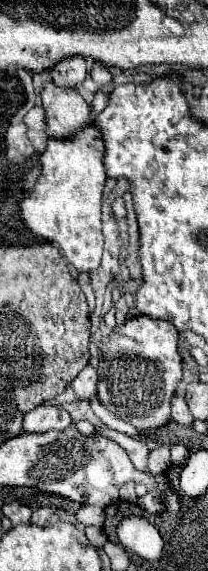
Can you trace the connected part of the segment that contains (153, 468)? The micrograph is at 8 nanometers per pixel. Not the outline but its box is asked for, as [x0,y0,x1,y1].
[148,446,170,476]

